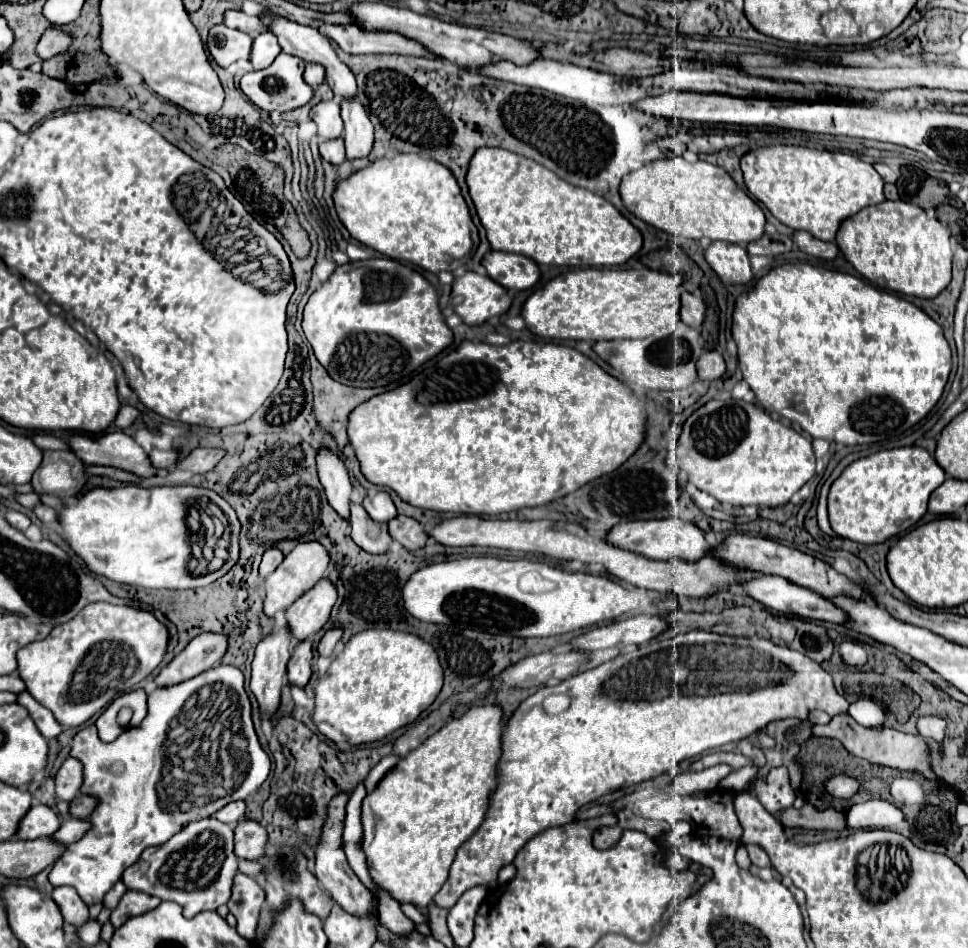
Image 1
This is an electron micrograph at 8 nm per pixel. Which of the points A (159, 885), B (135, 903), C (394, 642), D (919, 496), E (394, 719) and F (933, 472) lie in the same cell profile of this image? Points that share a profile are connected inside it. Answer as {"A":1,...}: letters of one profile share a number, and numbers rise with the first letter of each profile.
{"A":1,"B":2,"C":3,"D":4,"E":3,"F":4}

